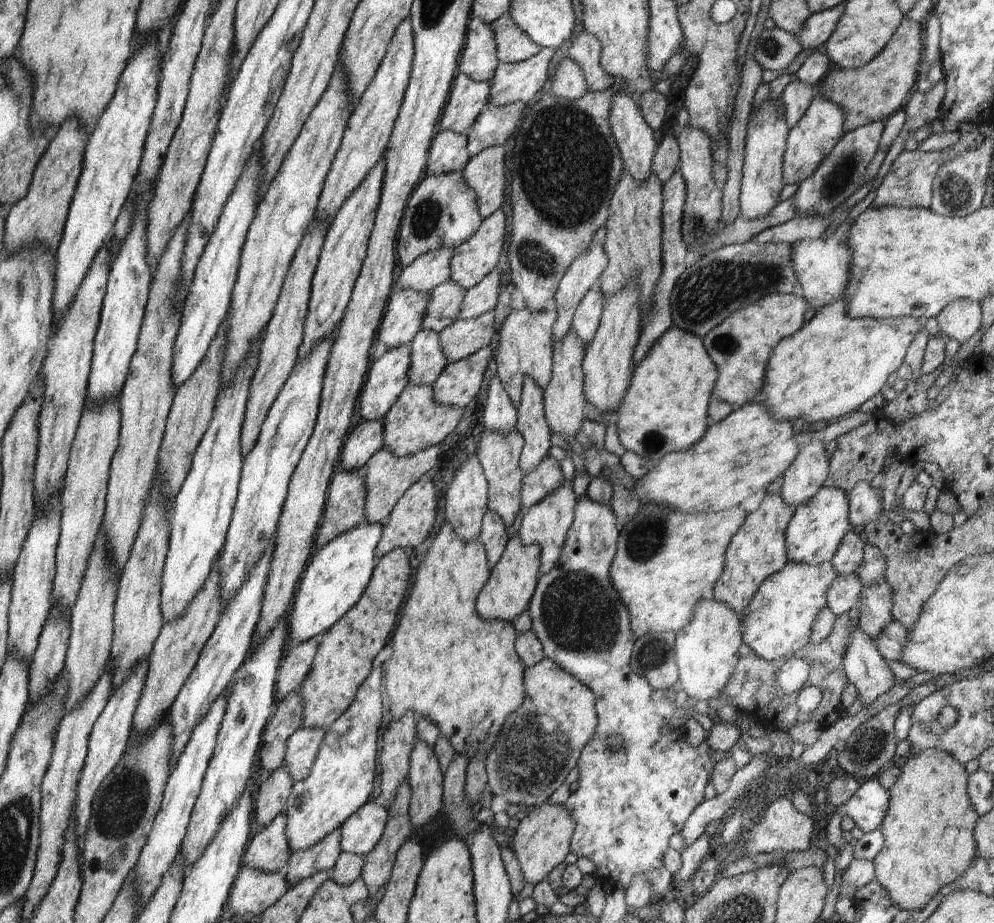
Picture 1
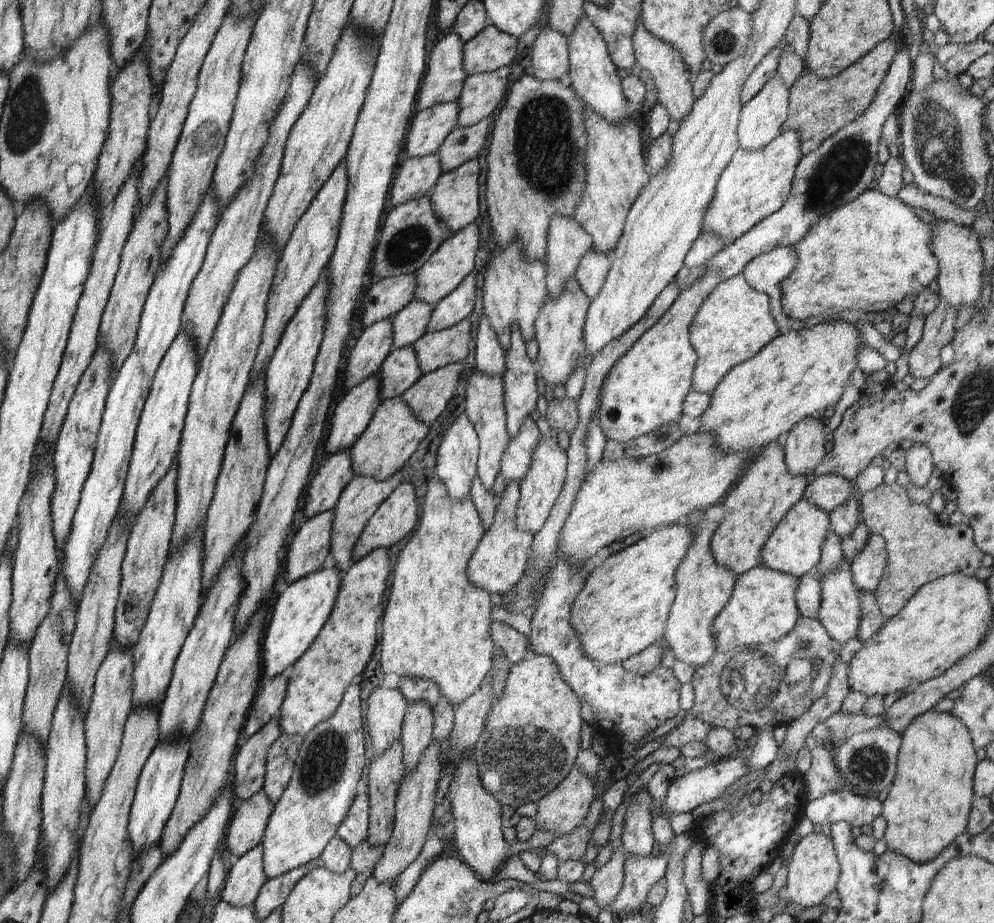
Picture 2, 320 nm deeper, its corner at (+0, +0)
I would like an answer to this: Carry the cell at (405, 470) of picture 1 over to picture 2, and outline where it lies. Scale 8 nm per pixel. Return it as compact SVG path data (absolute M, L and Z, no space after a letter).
M403 470L393 474L385 481L375 481L370 477L354 476L341 492L336 506L332 509L334 518L331 526L331 546L329 548L330 554L334 556L338 573L342 574L353 565L352 551L368 519L401 482L403 482Z

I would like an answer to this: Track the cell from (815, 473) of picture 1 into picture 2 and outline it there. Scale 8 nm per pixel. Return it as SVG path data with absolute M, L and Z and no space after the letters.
M804 417L783 437L785 463L793 475L806 476L826 455L825 421L821 417Z

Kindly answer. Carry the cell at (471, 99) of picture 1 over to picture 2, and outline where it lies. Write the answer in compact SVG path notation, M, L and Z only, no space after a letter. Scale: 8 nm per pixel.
M440 103L412 116L403 142L403 158L437 154L443 140L456 128L459 104Z

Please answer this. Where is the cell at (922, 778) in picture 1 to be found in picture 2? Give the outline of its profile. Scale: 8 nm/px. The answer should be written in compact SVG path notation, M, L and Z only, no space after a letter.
M926 711L912 719L901 736L901 747L897 754L896 778L890 792L883 802L882 816L886 819L885 835L890 851L907 856L910 860L923 863L932 860L940 851L953 843L967 830L969 814L972 808L973 776L978 760L969 730L963 722L950 712Z

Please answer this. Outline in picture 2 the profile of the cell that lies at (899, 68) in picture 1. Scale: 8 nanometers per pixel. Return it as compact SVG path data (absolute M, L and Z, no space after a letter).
M890 37L878 43L870 52L845 68L839 75L820 78L814 72L806 70L796 79L789 88L789 109L786 122L783 124L783 132L793 130L798 133L802 156L816 150L821 142L856 120L872 104L876 91L902 40L903 37L897 40Z

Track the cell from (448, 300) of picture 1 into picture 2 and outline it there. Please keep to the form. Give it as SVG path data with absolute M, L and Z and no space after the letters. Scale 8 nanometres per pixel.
M414 299L395 314L392 318L394 349L410 347L424 336L432 308L433 306Z

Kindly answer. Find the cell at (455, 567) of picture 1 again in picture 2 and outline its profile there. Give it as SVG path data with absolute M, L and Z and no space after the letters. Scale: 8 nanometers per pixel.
M437 476L428 482L422 502L422 516L419 517L417 527L412 531L406 546L397 555L398 560L392 570L390 596L380 620L381 666L389 683L394 684L396 678L400 677L431 680L438 685L441 696L445 696L452 706L456 706L473 695L488 671L492 670L496 646L488 636L488 624L491 623L490 610L493 604L488 592L472 586L466 578L466 564L484 533L485 528L469 496L453 499Z

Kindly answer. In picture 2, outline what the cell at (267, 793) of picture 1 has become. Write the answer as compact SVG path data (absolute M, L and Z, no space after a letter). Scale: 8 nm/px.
M263 790L242 801L226 827L223 853L242 856L260 845L273 810L274 804Z

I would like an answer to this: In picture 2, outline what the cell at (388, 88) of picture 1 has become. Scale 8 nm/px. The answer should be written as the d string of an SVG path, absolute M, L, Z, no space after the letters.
M344 158L328 177L324 186L318 191L308 210L300 217L286 246L281 250L281 256L276 263L275 275L272 279L270 294L266 303L267 313L257 355L252 365L250 383L257 379L269 363L269 359L274 354L290 319L298 310L300 303L308 296L312 287L318 282L322 271L330 262L338 238L342 216L341 208L344 206L346 193L347 162Z

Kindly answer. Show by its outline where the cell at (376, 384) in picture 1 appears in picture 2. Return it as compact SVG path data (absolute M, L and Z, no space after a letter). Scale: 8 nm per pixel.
M379 374L347 390L329 415L323 445L328 454L348 450L370 424L379 407Z

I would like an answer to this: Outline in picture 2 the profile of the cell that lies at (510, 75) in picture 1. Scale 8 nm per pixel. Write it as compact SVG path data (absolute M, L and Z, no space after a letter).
M504 67L466 77L461 96L456 100L456 104L459 104L456 127L469 127L490 118L504 96L508 75L509 68Z

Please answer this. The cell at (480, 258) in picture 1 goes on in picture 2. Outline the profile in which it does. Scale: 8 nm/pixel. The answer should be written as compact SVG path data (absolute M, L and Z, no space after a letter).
M472 223L452 234L434 252L433 255L414 273L416 288L414 296L416 300L437 305L444 297L447 297L470 273L476 269L475 256L479 247L479 228Z

